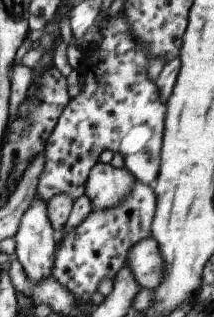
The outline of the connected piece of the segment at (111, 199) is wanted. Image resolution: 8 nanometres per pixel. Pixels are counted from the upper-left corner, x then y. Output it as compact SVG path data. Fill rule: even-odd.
M96 163L85 180L84 195L92 210L116 207L131 192L135 177L124 168L113 168L109 163Z

